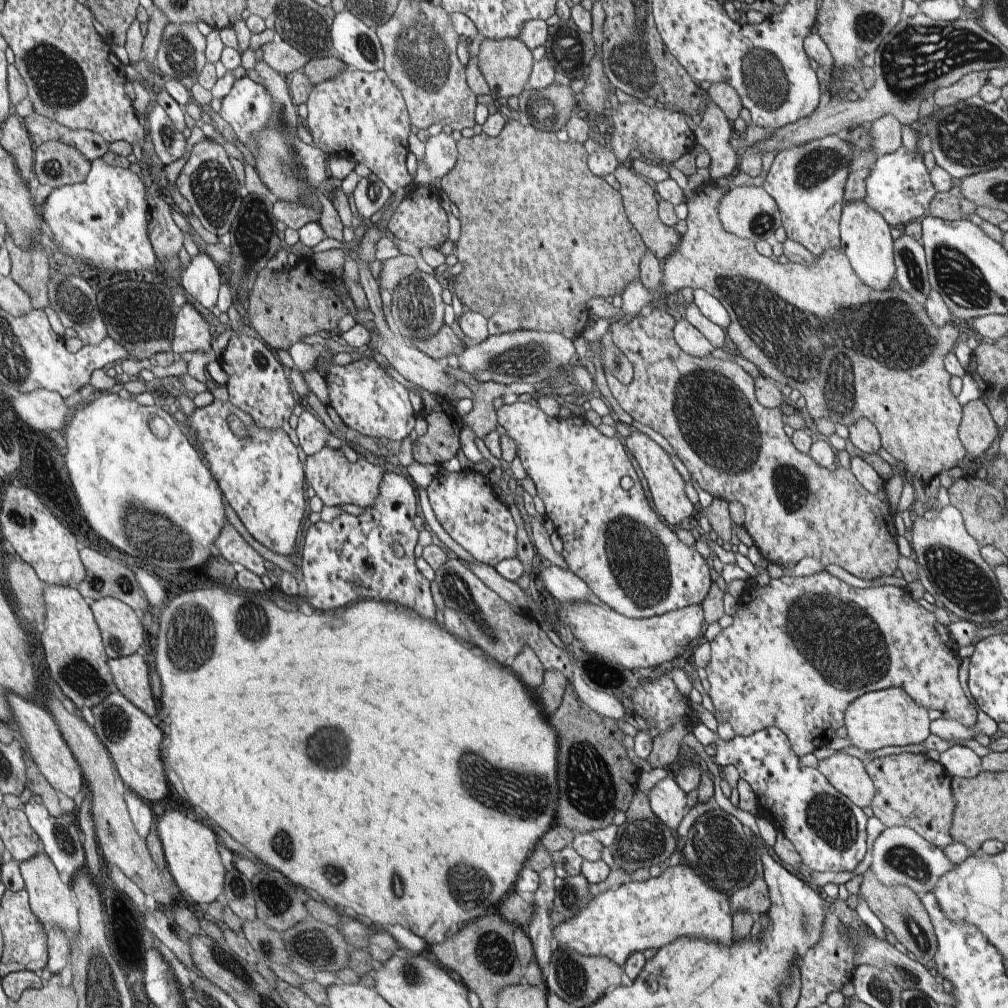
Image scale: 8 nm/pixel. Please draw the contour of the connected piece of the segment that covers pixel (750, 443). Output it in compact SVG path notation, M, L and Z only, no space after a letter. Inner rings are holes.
M660 305L653 309L648 316L641 314L631 319L619 318L619 320L611 323L609 336L612 336L612 342L614 342L616 350L620 350L633 366L633 379L627 385L620 383L610 372L604 372L604 378L620 406L632 416L633 420L638 420L638 422L650 426L650 428L653 428L666 438L678 453L679 459L689 470L694 484L698 483L702 489L709 492L713 497L726 499L730 503L738 501L744 505L745 524L743 527L746 528L748 534L751 536L761 556L766 558L768 562L777 564L786 571L789 571L802 558L810 556L820 561L824 567L828 566L828 564L836 564L850 572L850 574L862 578L862 580L873 580L882 575L892 576L894 570L898 568L899 552L896 545L898 535L894 528L895 514L890 509L885 487L880 487L880 490L876 494L872 494L856 480L850 469L846 469L840 465L834 470L828 470L819 465L809 453L804 454L800 452L794 446L792 439L784 431L785 420L782 409L780 407L769 409L758 402L758 399L755 397L755 379L740 365L732 362L732 360L718 360L718 358L714 358L711 354L702 358L689 355L674 340L674 324L676 324L676 320Z

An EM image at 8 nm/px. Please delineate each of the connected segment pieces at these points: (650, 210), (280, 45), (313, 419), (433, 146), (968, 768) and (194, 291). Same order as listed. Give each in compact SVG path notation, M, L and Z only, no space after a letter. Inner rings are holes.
M619 163L613 174L620 183L620 194L622 195L625 213L628 220L630 220L630 224L638 230L638 234L642 237L644 244L650 248L650 252L657 256L660 262L665 262L666 258L670 254L674 254L674 250L678 248L682 235L674 227L666 226L658 218L658 200L654 196L655 190L652 183L647 182L638 175L630 164Z
M284 39L280 42L266 43L262 46L262 58L280 74L288 76L304 68L310 60L302 52L298 52L294 46L290 46Z
M306 407L298 417L295 431L299 438L298 444L307 456L315 455L326 447L323 441L328 430L322 420L309 408Z
M440 132L430 136L425 142L424 160L417 162L417 173L413 178L416 186L436 187L436 180L441 180L453 170L458 162L457 142L451 135Z
M954 745L940 755L938 761L953 777L975 777L982 771L981 758L973 749L964 745Z
M204 252L192 257L189 266L181 272L181 285L192 302L202 304L208 309L216 305L218 289L224 279L224 269Z

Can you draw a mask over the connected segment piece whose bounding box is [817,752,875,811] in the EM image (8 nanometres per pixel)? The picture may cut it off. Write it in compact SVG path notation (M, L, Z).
M838 752L827 760L819 761L817 769L840 794L861 809L870 810L875 786L860 759Z

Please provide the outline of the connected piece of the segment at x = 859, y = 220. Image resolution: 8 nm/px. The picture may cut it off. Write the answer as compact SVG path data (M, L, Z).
M864 199L856 202L843 202L839 222L840 247L850 261L854 274L869 286L884 292L896 281L896 264L894 262L894 240L890 234L892 227L870 206L866 206Z

